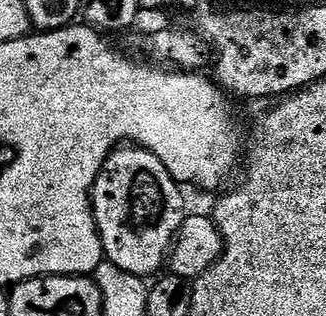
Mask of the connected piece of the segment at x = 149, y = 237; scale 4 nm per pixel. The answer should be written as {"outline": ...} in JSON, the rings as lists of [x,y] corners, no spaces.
{"outline":[[[118,145],[107,156],[93,185],[93,219],[97,221],[101,249],[108,262],[123,268],[123,272],[131,272],[143,279],[148,279],[149,274],[156,275],[156,270],[166,265],[169,251],[173,248],[173,240],[187,216],[181,190],[182,187],[167,172],[167,168],[163,168],[159,156],[144,150],[142,146]]]}

